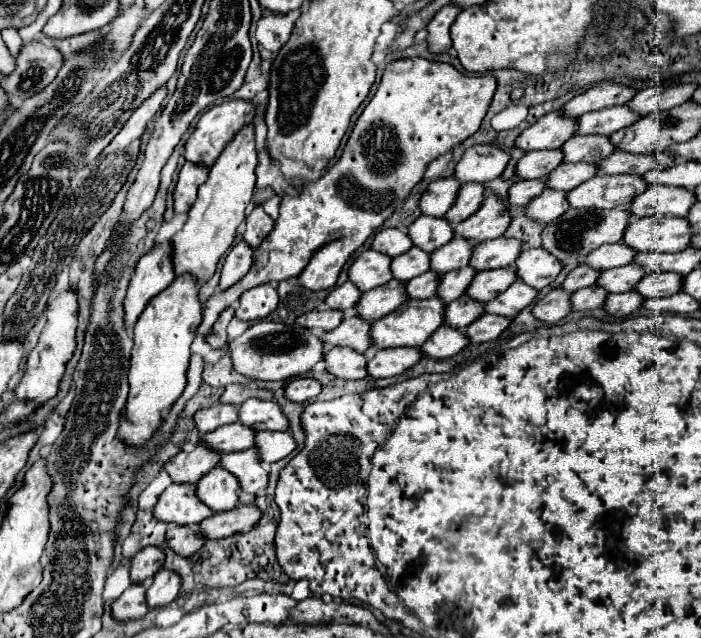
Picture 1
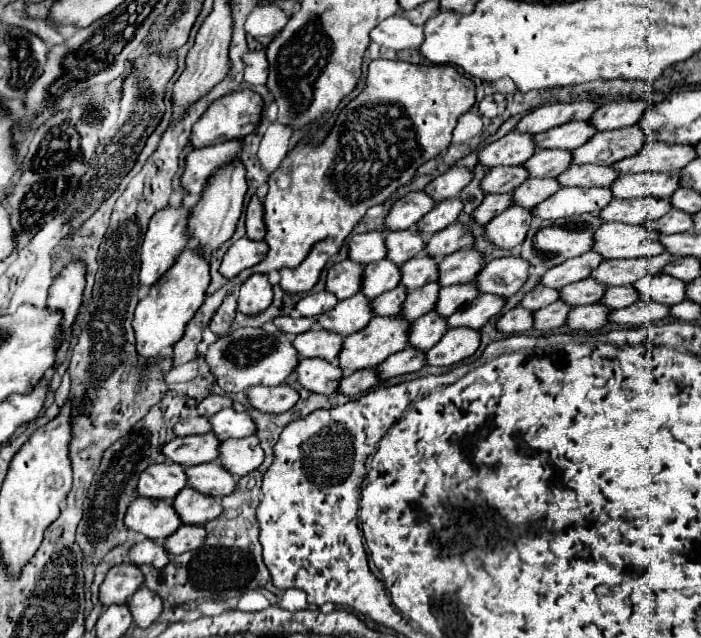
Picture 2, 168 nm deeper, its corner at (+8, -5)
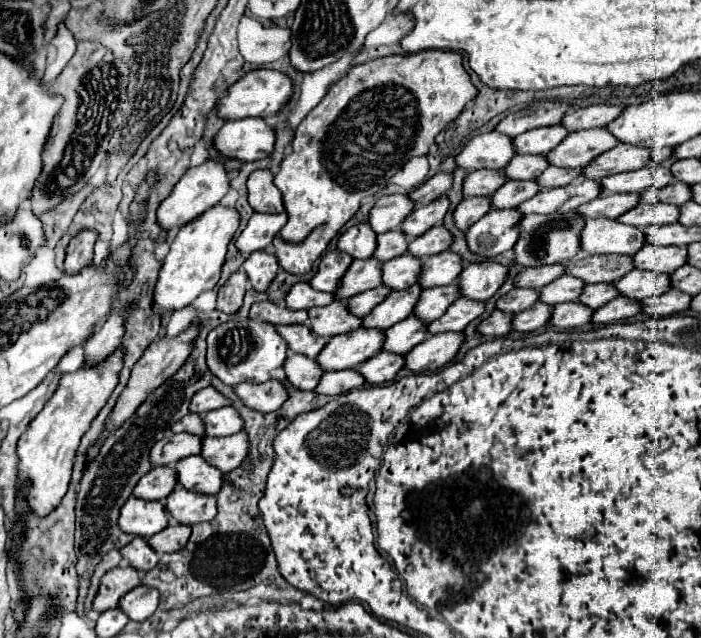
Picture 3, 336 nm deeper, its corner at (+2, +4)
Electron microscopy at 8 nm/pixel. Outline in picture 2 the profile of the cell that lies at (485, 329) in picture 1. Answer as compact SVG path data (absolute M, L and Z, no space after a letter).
M448 329L440 343L426 351L426 365L448 367L470 357L480 345L480 333L474 329Z

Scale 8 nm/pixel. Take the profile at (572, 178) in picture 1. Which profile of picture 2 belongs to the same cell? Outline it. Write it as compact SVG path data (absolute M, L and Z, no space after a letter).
M528 179L512 191L512 205L532 209L560 189L556 179Z

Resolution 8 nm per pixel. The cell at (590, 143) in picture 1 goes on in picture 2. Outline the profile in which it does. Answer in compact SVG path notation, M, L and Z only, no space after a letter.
M542 149L534 153L522 167L528 171L528 177L558 177L570 167L572 155L564 149Z

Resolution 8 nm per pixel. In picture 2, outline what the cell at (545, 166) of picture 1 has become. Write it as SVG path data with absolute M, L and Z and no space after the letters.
M492 167L480 181L484 195L490 193L512 193L528 177L524 167Z

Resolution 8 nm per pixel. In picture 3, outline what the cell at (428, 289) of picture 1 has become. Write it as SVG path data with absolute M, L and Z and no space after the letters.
M378 286L378 288L372 288L372 290L368 290L368 292L362 292L362 294L358 294L358 296L354 296L354 298L350 300L350 310L352 310L356 316L368 316L370 308L374 308L374 306L378 306L382 300L386 300L390 292L392 292L392 290L390 290L388 286Z

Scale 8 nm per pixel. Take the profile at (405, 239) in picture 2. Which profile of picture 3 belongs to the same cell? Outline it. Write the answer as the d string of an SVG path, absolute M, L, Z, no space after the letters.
M392 230L392 232L378 236L378 252L374 256L378 260L386 262L386 260L392 260L396 256L406 254L406 248L408 248L406 234L402 230Z

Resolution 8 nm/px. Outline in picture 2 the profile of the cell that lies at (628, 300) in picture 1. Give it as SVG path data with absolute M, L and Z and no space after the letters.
M602 303L580 305L568 313L566 325L574 331L594 331L600 329L604 323L608 323L608 313L610 309L606 309Z

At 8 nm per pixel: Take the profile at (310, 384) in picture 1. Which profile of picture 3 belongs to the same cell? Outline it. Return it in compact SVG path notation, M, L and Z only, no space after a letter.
M268 380L264 384L242 382L234 390L248 408L256 412L264 412L264 414L278 410L288 400L288 392L284 384L278 380Z

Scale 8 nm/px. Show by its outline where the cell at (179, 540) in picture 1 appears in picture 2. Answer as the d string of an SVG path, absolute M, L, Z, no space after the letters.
M142 539L140 543L136 543L128 551L128 559L130 559L130 563L134 563L138 567L142 567L142 563L144 563L144 567L152 567L152 569L160 569L170 561L162 543L148 541L148 539Z

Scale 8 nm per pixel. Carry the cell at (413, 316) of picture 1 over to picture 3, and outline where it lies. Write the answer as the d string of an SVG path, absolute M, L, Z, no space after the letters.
M358 328L354 332L346 332L342 336L334 336L328 340L326 348L318 354L318 364L326 372L358 368L368 358L384 348L384 332L380 328Z

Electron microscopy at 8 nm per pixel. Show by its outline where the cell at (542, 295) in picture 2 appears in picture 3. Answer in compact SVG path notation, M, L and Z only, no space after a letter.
M514 288L496 302L496 308L504 310L504 312L518 314L526 308L532 308L536 302L538 302L538 290L534 290L534 288Z

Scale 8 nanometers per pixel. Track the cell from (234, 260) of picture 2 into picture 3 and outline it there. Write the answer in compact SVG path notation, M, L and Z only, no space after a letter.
M254 212L250 222L236 240L238 252L242 256L250 256L252 252L264 250L268 244L272 244L274 236L282 230L284 224L286 224L286 212L282 212L282 216L264 216Z

